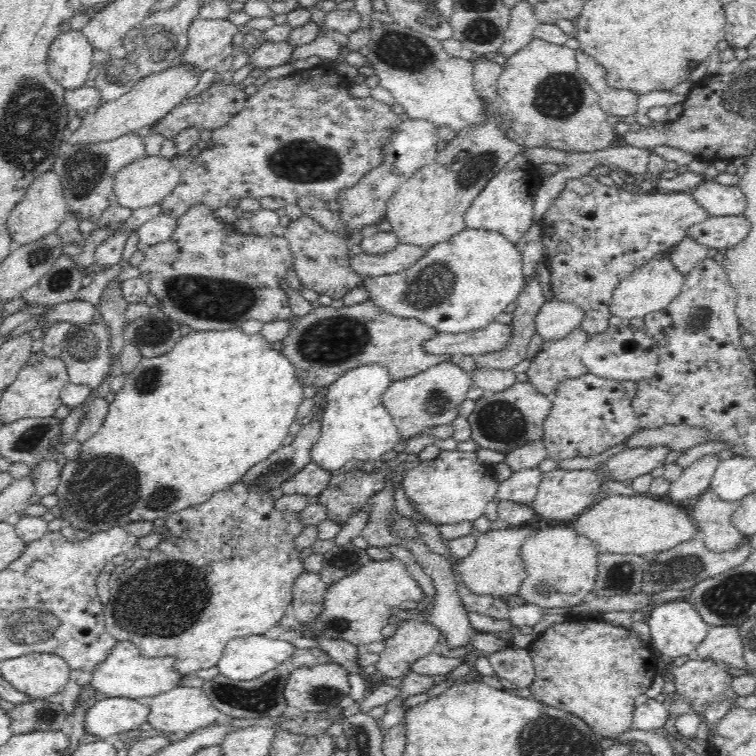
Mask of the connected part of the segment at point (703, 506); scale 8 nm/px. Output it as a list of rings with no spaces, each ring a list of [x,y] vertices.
[[[709,488],[699,496],[697,503],[690,509],[691,518],[708,550],[721,553],[737,549],[745,534],[731,521],[740,502],[723,501],[716,494],[716,491]]]

